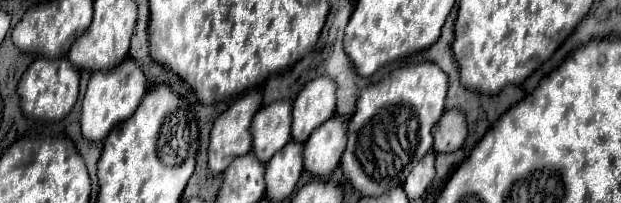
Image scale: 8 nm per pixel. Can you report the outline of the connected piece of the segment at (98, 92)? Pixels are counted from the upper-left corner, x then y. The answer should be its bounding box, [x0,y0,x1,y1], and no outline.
[80,57,148,143]

